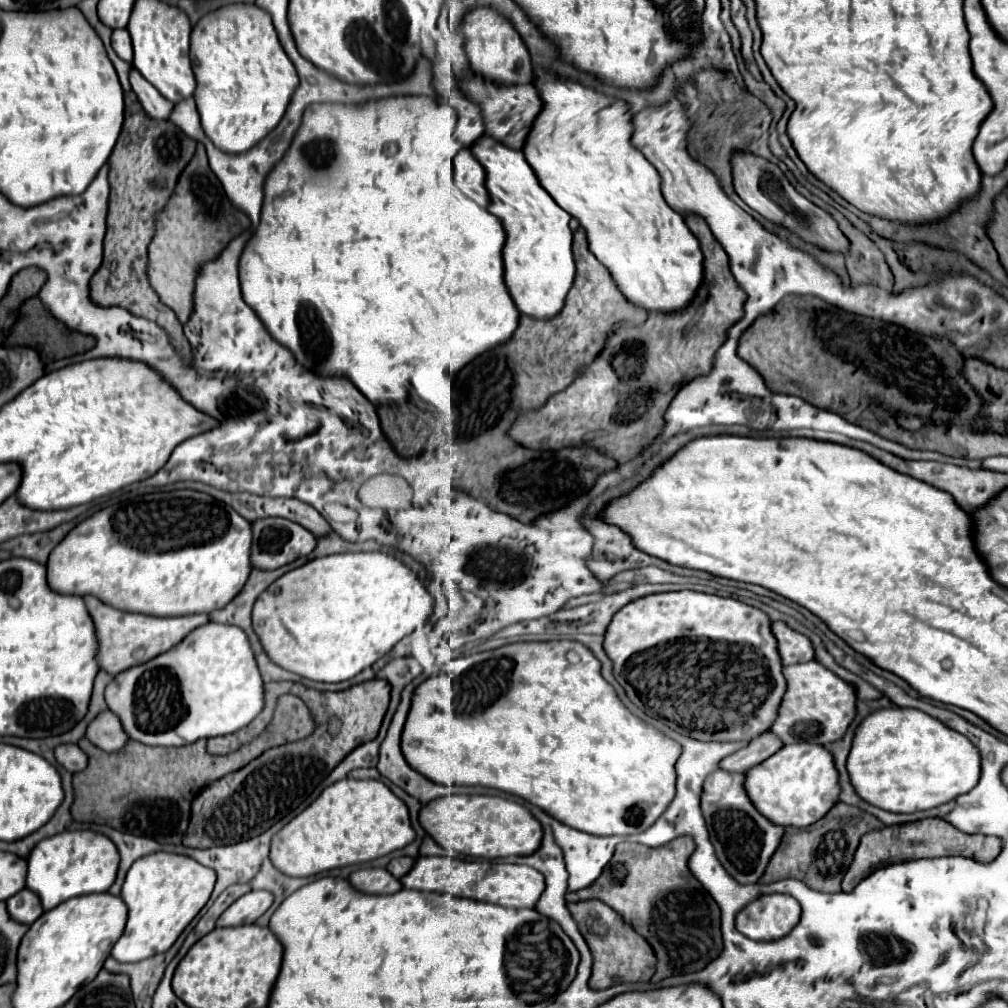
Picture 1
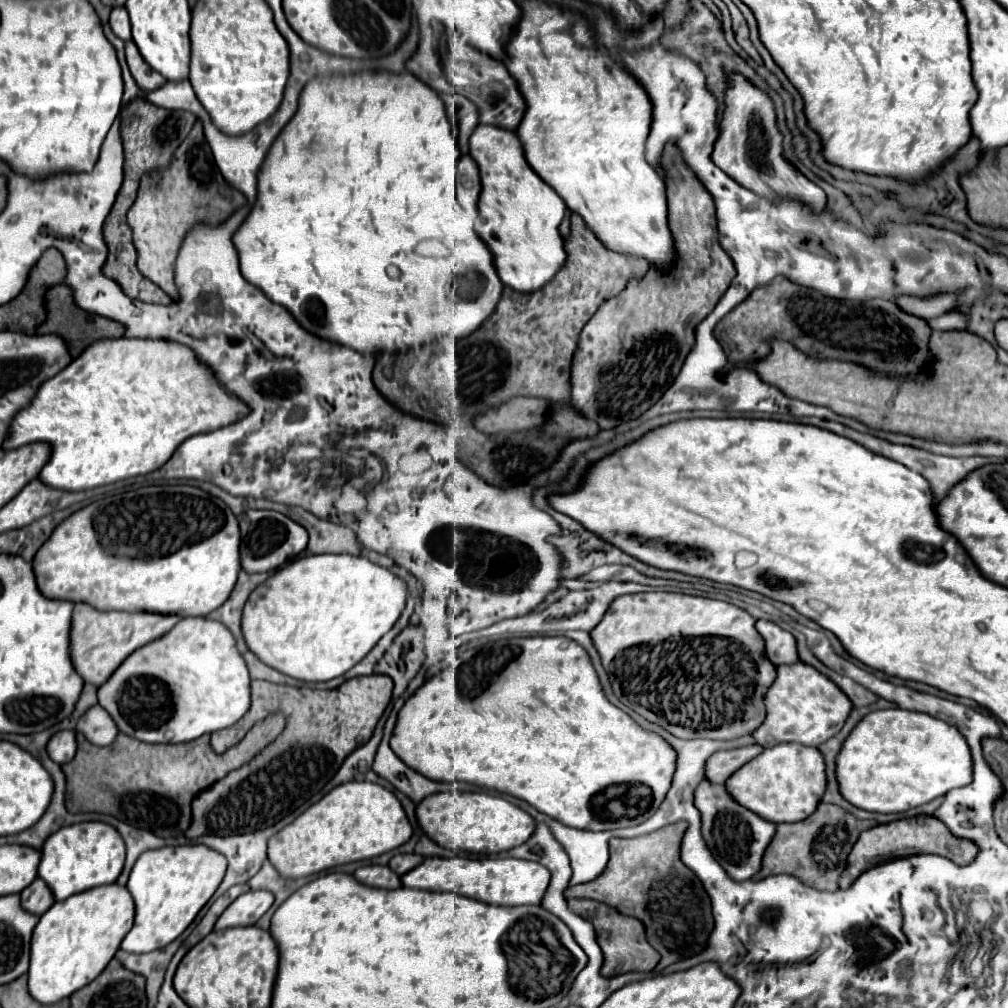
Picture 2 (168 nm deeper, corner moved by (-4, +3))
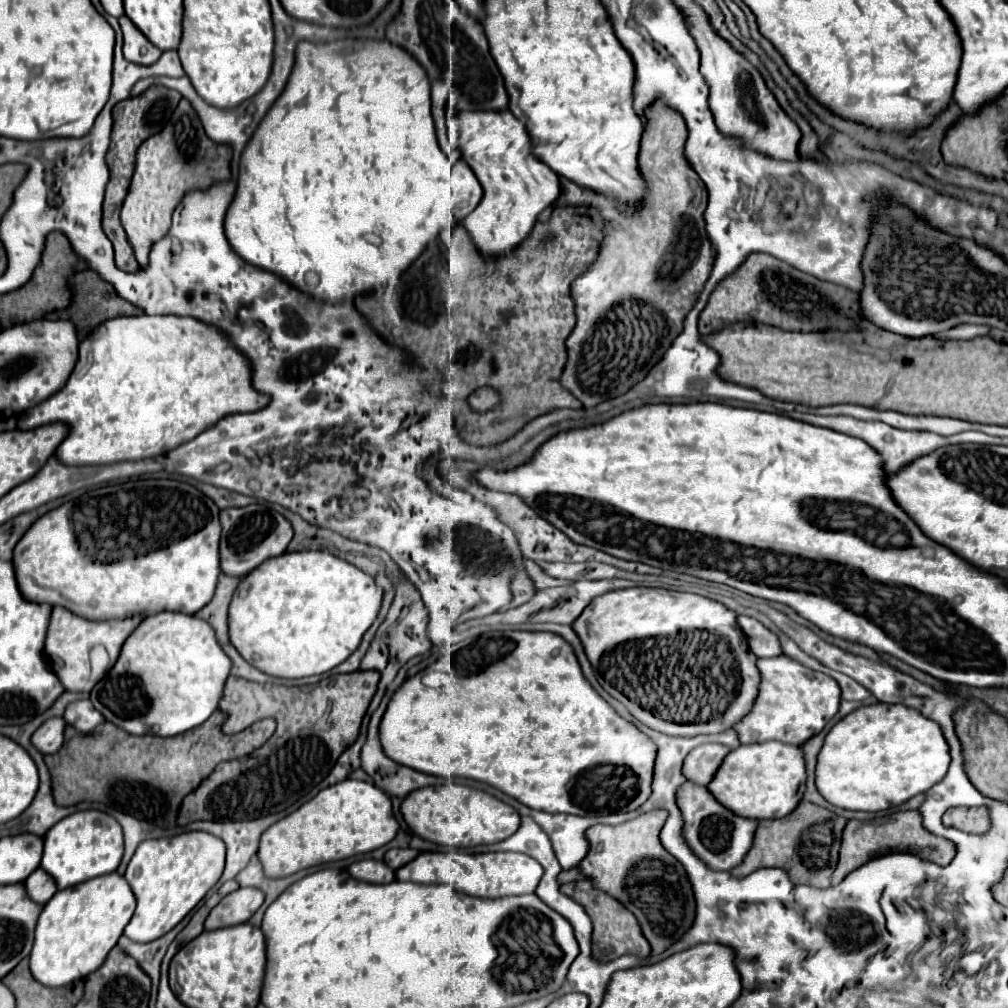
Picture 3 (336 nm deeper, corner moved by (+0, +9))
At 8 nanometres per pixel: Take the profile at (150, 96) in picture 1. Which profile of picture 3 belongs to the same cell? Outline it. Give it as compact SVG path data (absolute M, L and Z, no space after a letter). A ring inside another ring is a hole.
M124 14L120 18L120 28L124 34L124 58L134 62L134 64L154 64L162 50L156 48L152 42L148 42L148 38L144 34L140 34L140 30L132 24L132 20Z

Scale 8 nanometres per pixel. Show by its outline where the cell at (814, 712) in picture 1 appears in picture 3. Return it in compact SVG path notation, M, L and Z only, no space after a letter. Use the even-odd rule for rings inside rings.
M784 654L774 658L760 658L758 670L762 680L754 706L740 722L734 724L740 744L778 740L784 744L802 746L802 742L818 734L838 712L840 686L834 678L822 672L812 672Z

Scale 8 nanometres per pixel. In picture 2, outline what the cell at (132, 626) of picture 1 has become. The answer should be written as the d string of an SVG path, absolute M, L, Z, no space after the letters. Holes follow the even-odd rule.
M78 602L74 606L74 632L70 634L70 640L74 644L72 648L74 666L78 668L78 672L82 672L84 682L102 686L134 650L162 638L180 620L182 620L180 616L164 616L152 612L132 612L132 614L116 610L102 612L90 604Z

